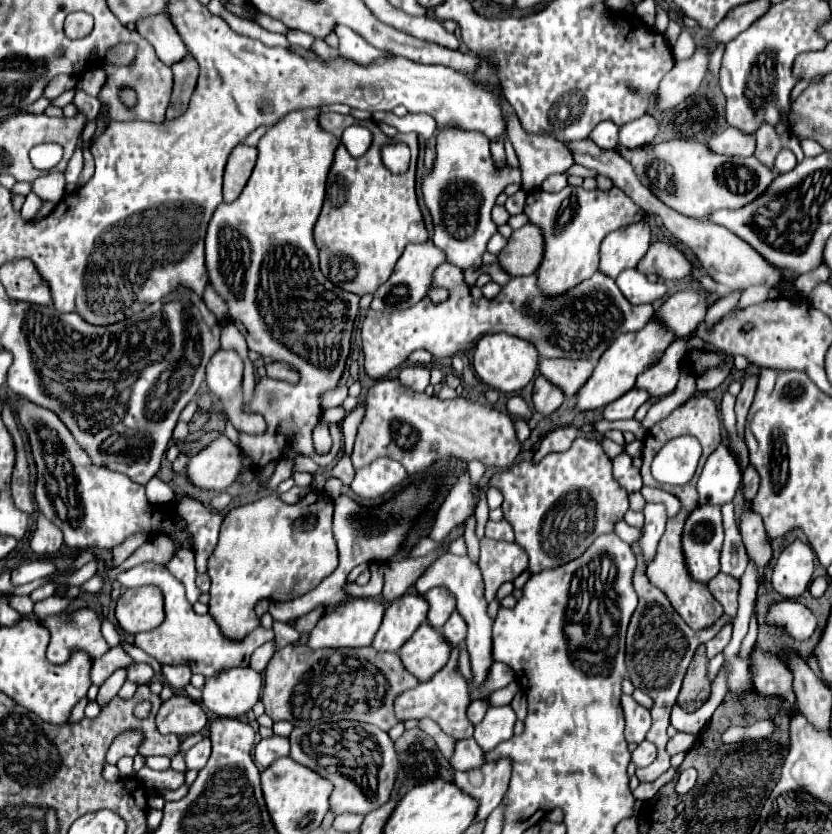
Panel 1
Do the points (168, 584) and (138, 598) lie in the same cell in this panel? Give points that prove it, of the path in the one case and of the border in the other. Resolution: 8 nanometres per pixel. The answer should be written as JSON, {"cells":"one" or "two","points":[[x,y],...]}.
{"cells":"two","points":[[123,589],[154,586],[163,595],[165,617],[162,624],[159,624],[152,631],[143,632],[131,638]]}

